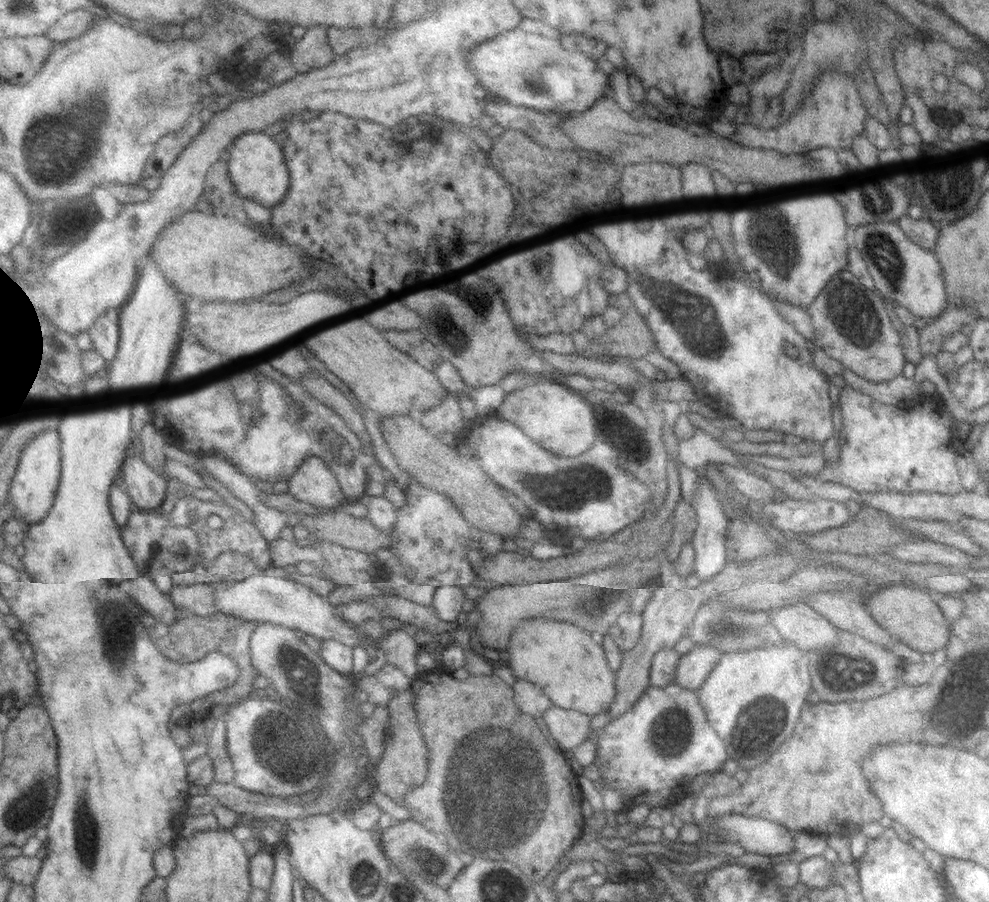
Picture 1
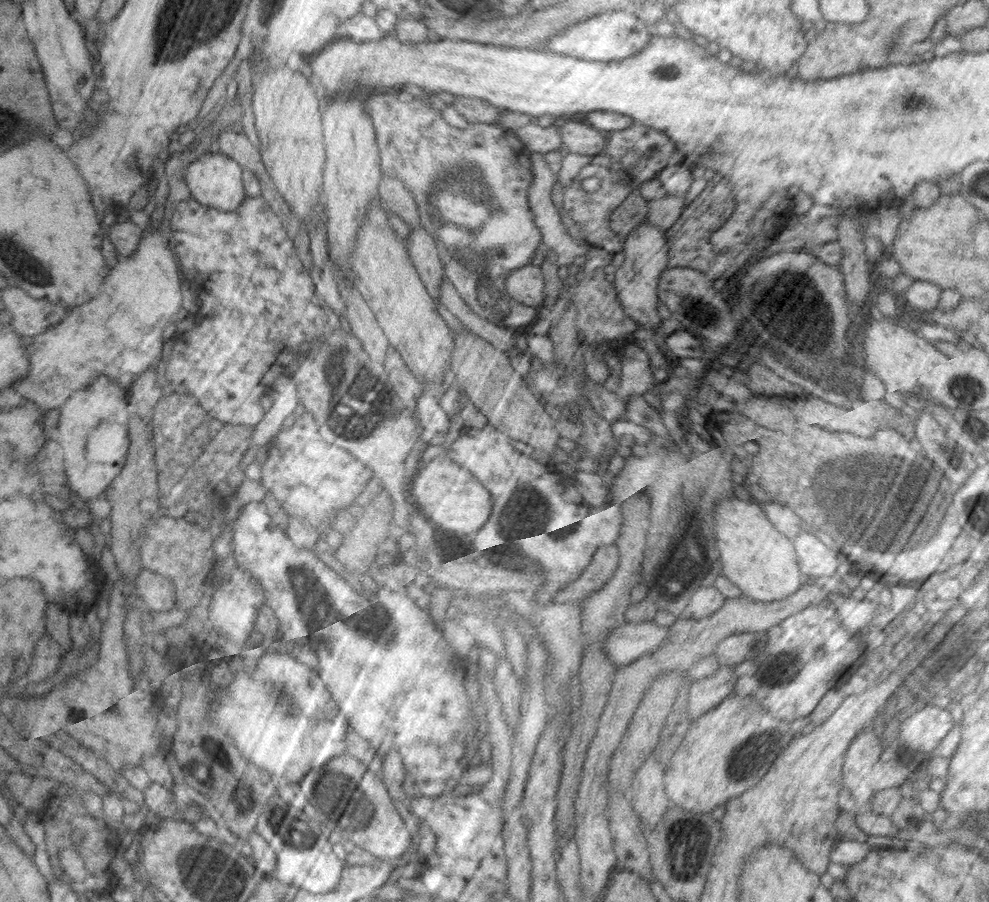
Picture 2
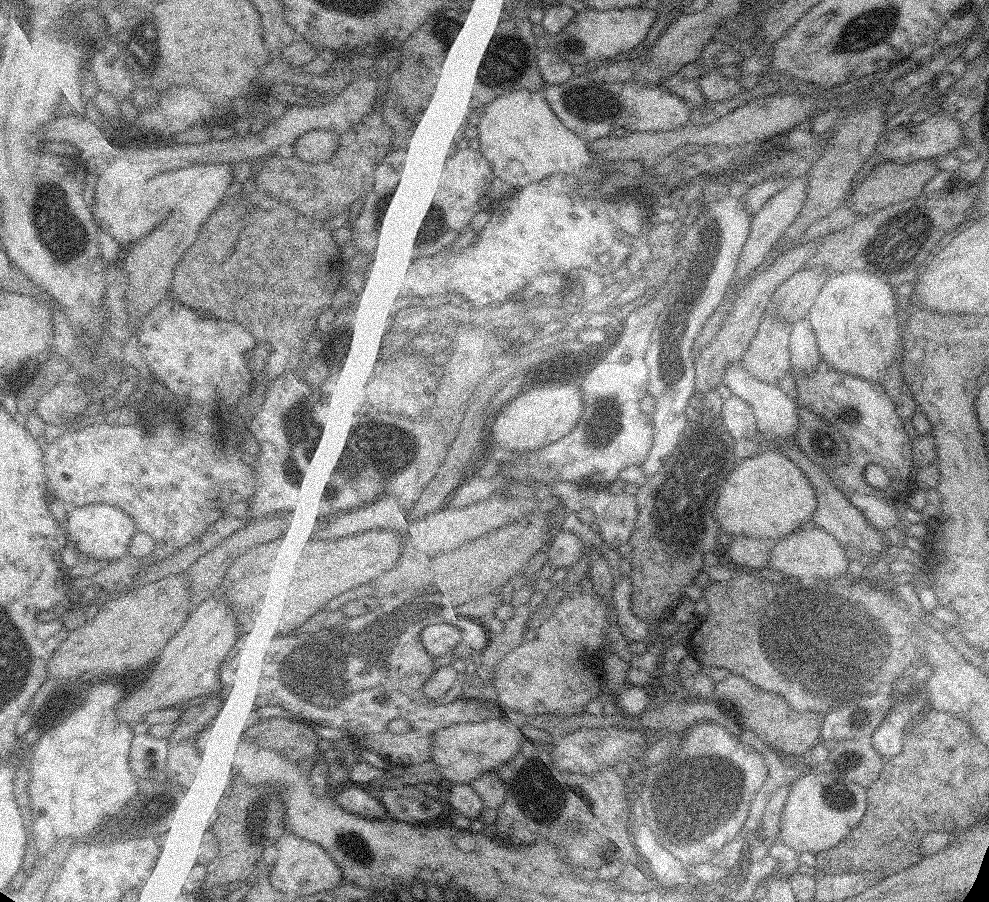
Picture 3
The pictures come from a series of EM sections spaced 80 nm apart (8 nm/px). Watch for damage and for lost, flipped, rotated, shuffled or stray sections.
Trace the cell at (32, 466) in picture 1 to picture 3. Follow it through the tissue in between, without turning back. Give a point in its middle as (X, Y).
(300, 866)

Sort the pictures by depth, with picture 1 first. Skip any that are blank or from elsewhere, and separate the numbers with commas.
1, 2, 3

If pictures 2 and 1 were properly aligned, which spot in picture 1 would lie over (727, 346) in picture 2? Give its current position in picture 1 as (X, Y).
(336, 696)

